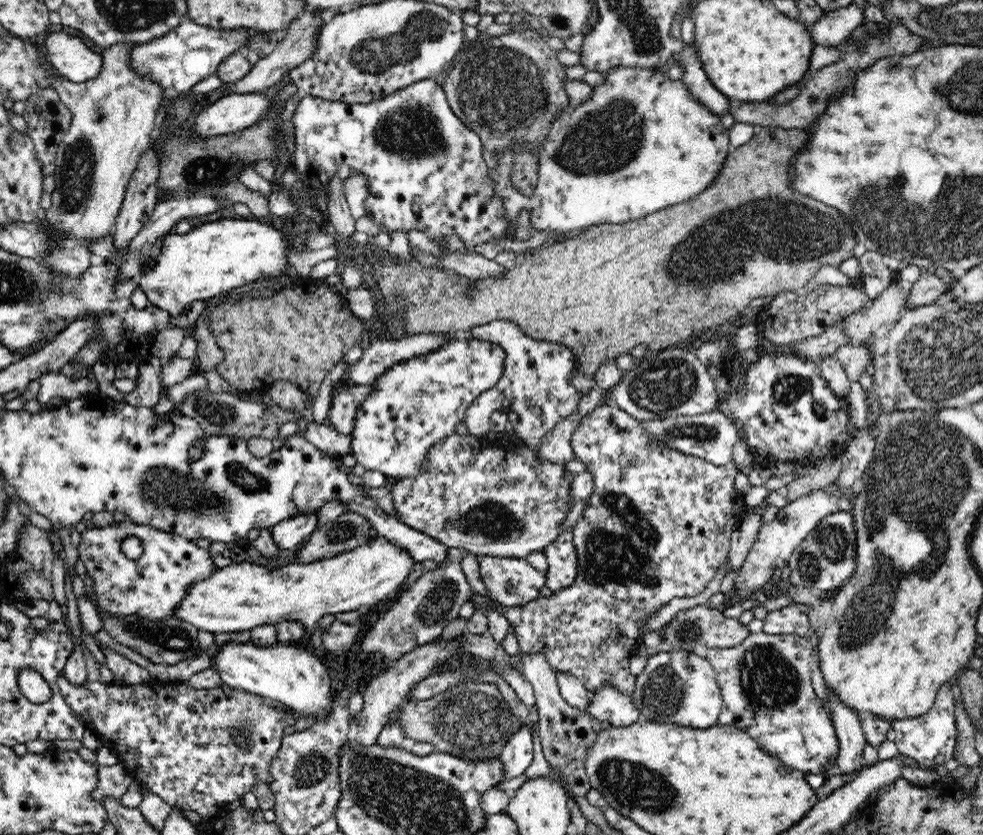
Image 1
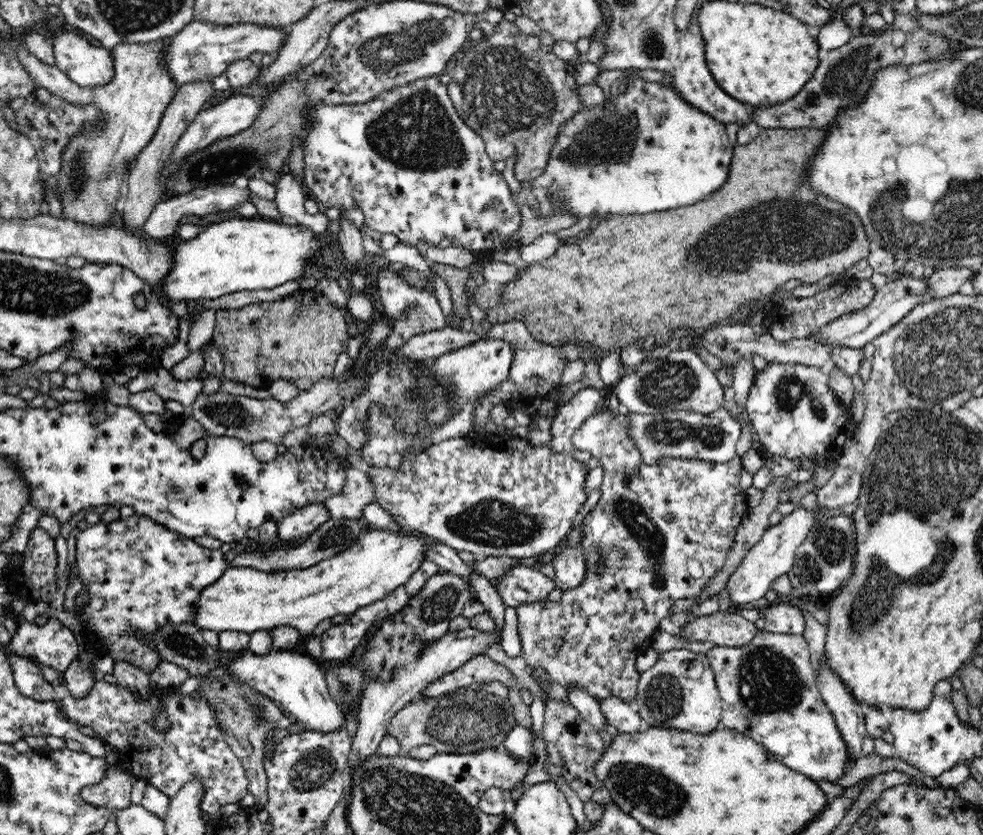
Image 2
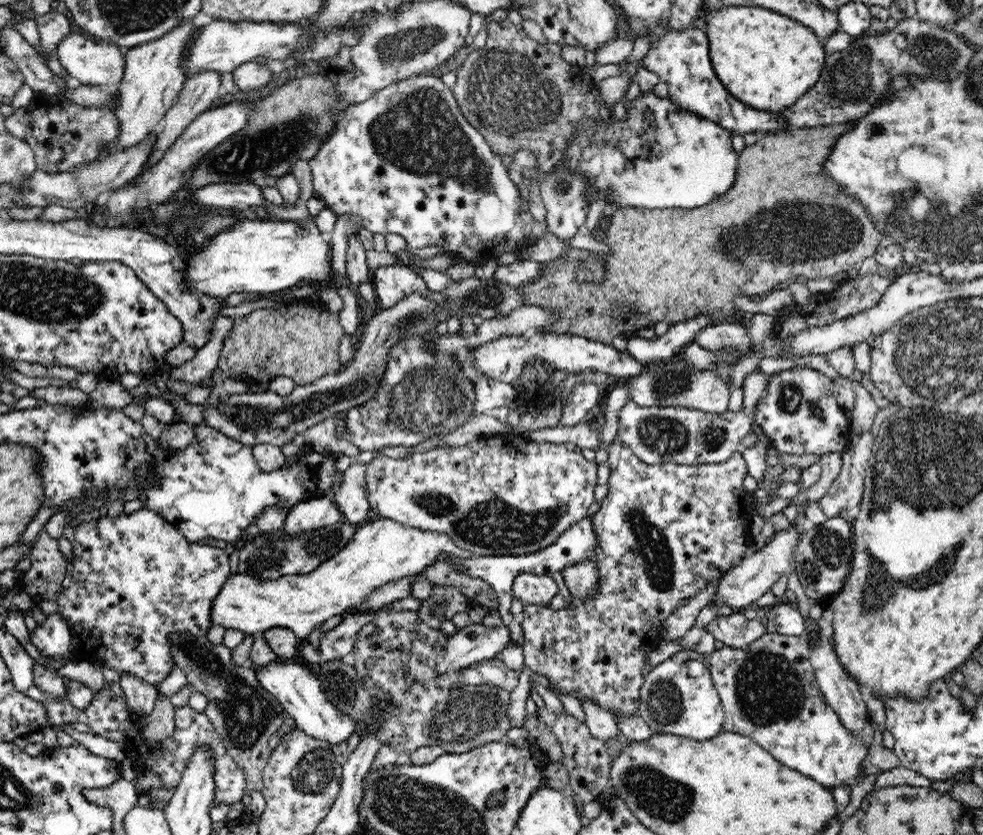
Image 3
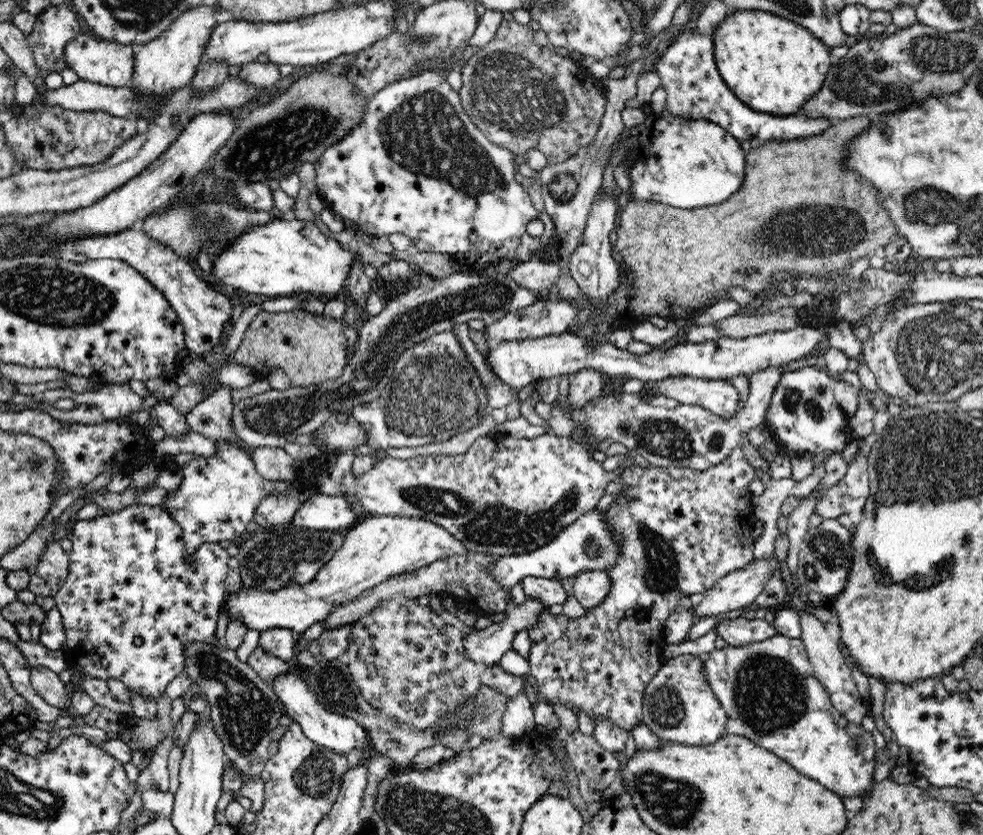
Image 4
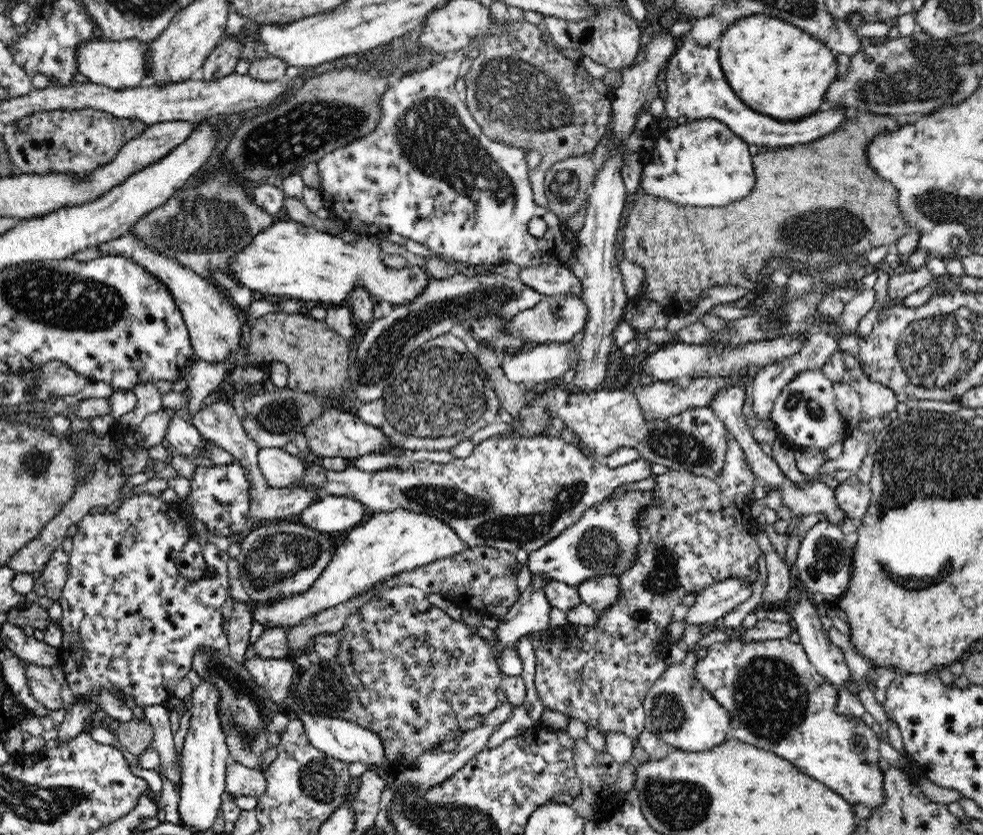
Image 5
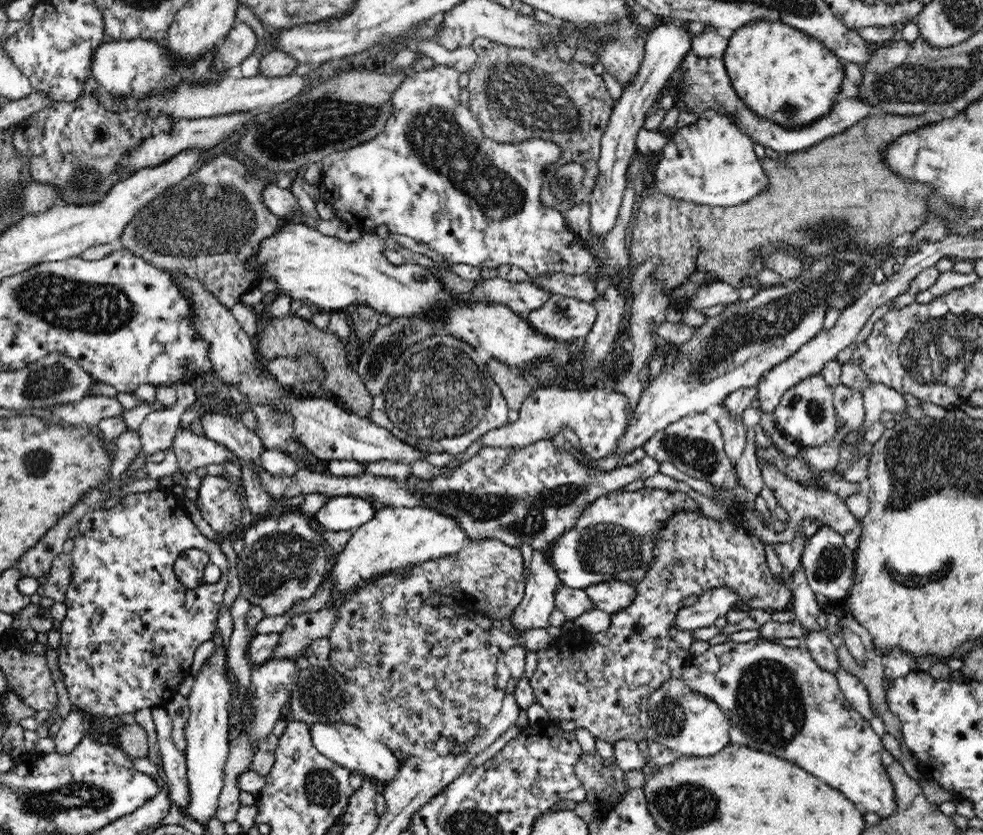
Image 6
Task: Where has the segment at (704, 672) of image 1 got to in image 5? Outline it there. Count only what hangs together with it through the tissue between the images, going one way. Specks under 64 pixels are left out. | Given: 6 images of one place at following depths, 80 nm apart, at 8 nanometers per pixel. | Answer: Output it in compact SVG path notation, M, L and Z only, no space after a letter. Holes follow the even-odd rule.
M690 650L682 662L668 665L643 701L645 729L656 734L670 748L685 752L710 752L729 738L730 718L727 712L695 678L694 666L702 653Z

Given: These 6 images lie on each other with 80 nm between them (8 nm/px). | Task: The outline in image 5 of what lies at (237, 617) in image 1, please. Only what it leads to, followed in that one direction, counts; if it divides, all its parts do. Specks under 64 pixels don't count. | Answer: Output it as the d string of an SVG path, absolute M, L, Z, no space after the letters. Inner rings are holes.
M403 508L392 512L373 513L348 531L343 542L333 552L328 566L308 590L267 603L255 601L255 607L249 606L249 609L253 621L262 626L294 628L306 618L357 597L388 577L454 556L466 548L467 545L453 528L435 516L418 514Z

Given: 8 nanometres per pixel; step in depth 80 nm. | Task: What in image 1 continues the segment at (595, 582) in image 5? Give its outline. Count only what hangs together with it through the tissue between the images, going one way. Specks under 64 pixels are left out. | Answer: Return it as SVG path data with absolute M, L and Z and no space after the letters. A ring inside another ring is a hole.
M573 527L564 530L543 550L548 563L545 586L553 592L571 585L577 575L578 559L572 530Z

